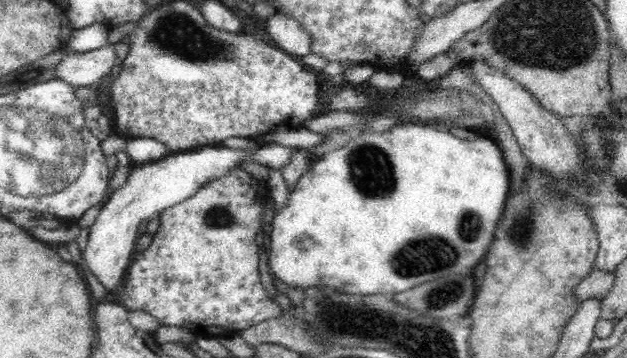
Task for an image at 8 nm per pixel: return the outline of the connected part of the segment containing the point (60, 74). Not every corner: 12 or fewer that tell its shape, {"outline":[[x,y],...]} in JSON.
{"outline":[[116,47],[66,51],[56,77],[74,88],[96,88],[116,65]]}

